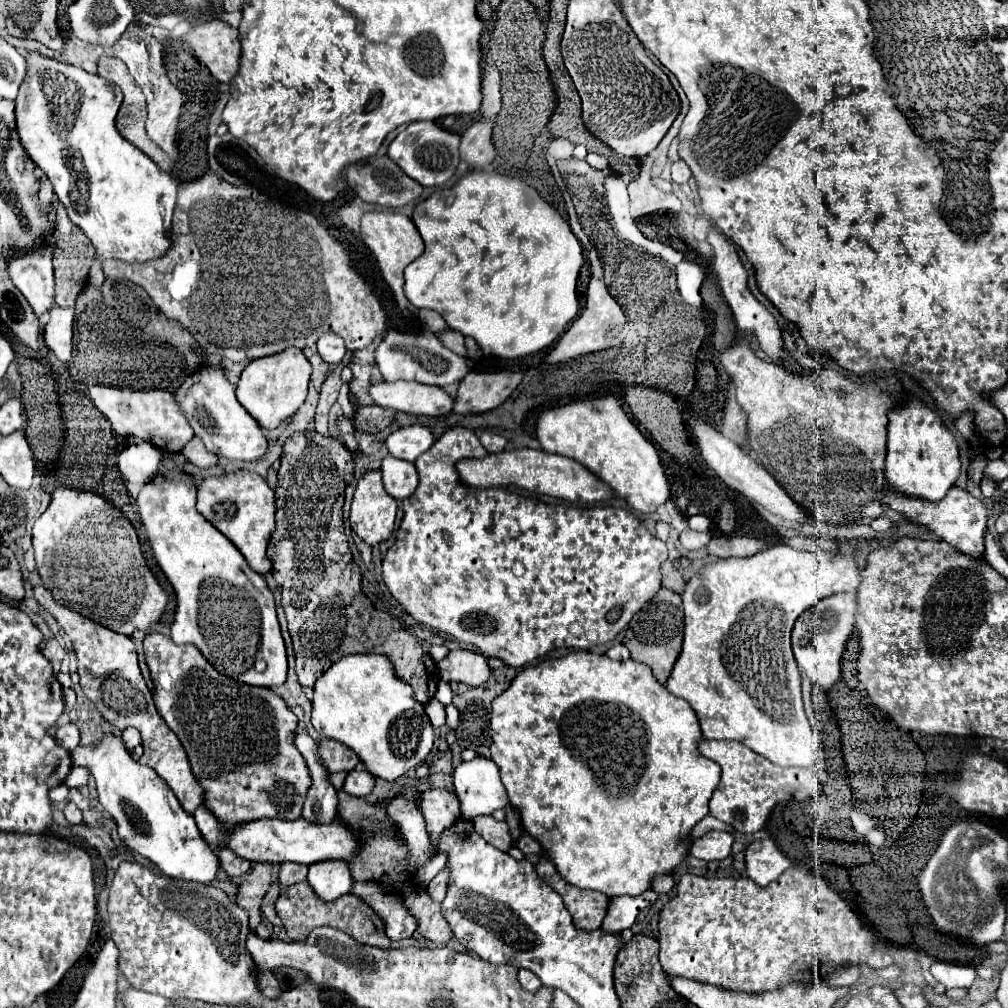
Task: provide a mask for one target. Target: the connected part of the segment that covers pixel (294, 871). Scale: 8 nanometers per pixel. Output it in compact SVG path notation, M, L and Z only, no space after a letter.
M284 862L284 864L280 864L280 872L278 872L280 892L284 888L288 888L288 884L306 882L306 876L308 876L308 866L304 866L304 864L296 864L296 862Z

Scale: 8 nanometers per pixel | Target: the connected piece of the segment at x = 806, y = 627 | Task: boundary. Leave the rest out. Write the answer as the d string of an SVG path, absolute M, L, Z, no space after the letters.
M836 594L820 600L808 612L802 612L792 628L792 650L798 662L798 668L822 690L832 688L840 678L840 660L846 648L846 640L854 628L856 614L856 596L854 594Z

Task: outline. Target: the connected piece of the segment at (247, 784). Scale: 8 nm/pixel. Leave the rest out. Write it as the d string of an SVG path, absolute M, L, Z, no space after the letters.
M158 632L146 634L144 654L154 684L156 708L182 742L192 766L192 774L204 790L204 806L214 814L218 824L230 830L260 818L298 820L306 790L310 786L310 774L302 754L294 746L298 718L288 708L284 698L268 688L246 686L220 674L196 646L178 646L170 636Z

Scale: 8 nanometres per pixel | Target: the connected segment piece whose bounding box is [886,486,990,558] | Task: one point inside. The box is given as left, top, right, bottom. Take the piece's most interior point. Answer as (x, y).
(960, 519)

